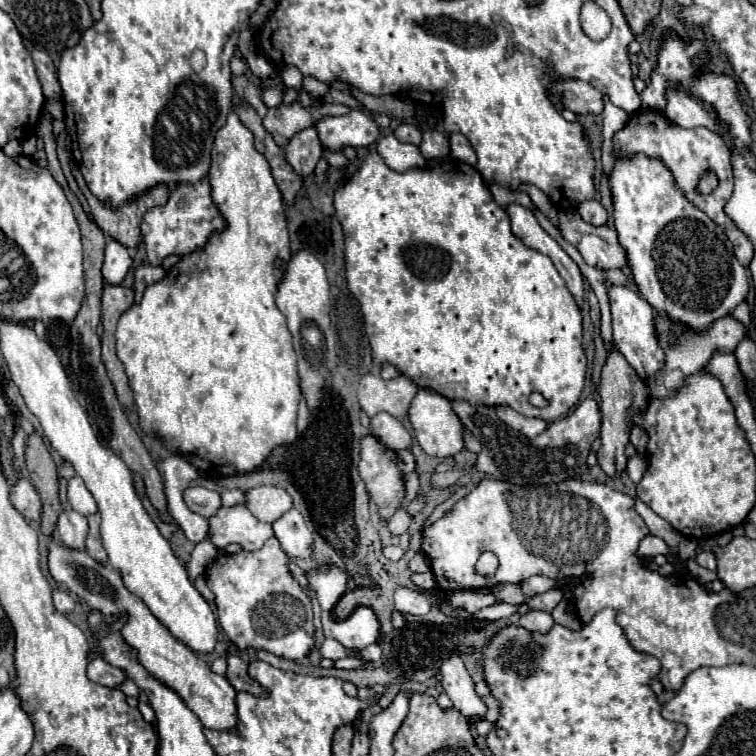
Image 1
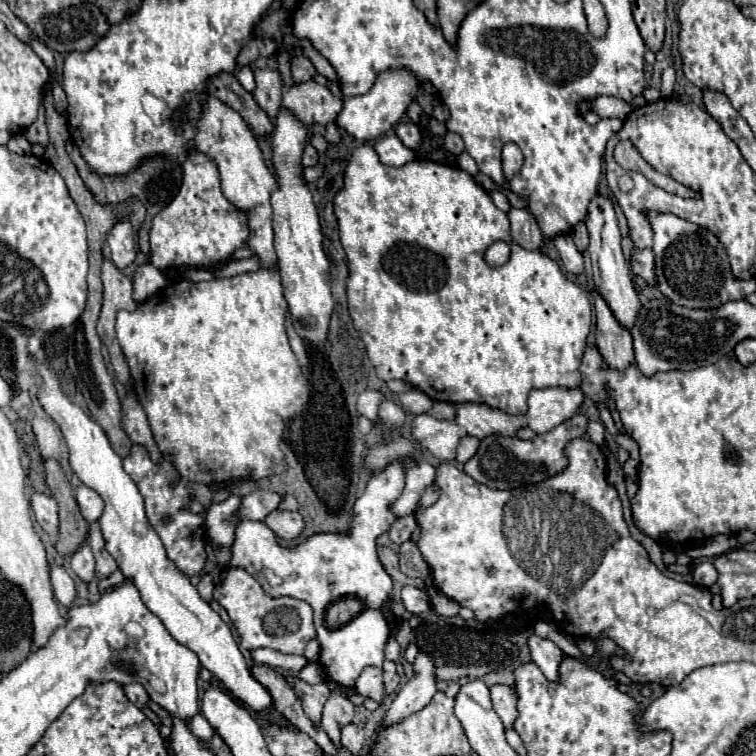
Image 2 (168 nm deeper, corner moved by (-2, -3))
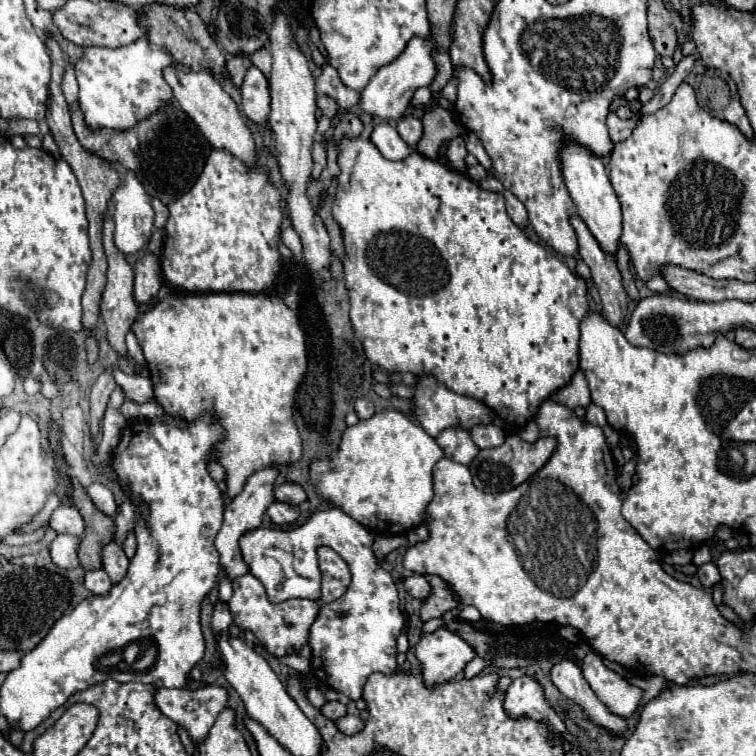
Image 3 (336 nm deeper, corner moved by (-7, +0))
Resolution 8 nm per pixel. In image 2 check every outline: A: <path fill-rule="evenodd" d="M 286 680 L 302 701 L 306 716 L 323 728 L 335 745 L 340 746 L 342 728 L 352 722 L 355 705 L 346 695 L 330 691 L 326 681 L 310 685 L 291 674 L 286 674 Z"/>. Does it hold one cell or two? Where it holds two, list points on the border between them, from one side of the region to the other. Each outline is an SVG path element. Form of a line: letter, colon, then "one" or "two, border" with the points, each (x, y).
A: two, border (331, 691), (323, 704), (319, 725)

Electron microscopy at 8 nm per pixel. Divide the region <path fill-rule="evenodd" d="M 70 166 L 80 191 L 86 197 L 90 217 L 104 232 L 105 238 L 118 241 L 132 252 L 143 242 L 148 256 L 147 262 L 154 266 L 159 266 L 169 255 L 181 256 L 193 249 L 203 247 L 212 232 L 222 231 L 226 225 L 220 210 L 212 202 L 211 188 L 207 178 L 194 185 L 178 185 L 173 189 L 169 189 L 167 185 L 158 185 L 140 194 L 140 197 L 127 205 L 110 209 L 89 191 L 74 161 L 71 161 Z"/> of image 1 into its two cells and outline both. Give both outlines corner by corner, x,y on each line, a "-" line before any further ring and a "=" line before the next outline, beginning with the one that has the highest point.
71,161
70,166
72,175
74,175
74,179
76,183
78,183
80,191
82,191
84,197
86,197
86,201
90,208
90,217
100,230
104,232
105,238
112,238
114,241
118,241
118,243
134,252
142,242
141,223
142,220
144,220
144,215
154,207
164,206
168,202
170,189
167,185
158,185
148,190
148,192
140,194
140,197
129,202
127,205
117,207
117,209
110,209
103,205
99,199
96,199
91,191
89,191
86,181
82,178
82,174
78,170
79,167
74,161
=
209,180
194,185
178,185
170,189
168,202
164,206
150,209
141,223
142,242
146,247
147,262
159,266
169,255
184,255
193,249
203,247
212,232
222,231
224,218
212,202

